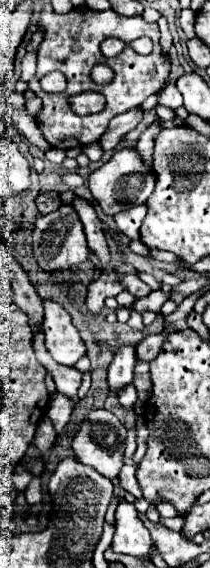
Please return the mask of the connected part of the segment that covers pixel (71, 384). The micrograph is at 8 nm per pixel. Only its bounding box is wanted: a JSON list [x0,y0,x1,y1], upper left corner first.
[31,330,83,408]

